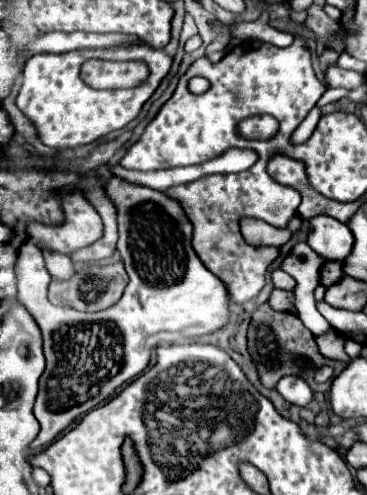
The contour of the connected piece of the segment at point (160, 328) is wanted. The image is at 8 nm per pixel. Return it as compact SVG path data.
M110 178L106 184L106 194L116 206L118 212L118 252L124 260L130 282L124 290L124 296L106 310L100 312L78 312L68 306L54 306L46 298L46 286L50 284L50 274L44 266L42 250L32 242L26 242L20 248L16 262L16 280L18 280L18 300L30 310L36 324L44 336L44 356L46 370L40 376L40 392L34 404L34 416L40 422L40 434L30 444L32 450L42 450L54 442L54 438L64 432L78 416L86 414L94 406L102 404L110 394L116 392L124 382L140 376L150 362L152 348L158 346L158 338L196 338L202 334L182 334L182 332L216 332L228 322L228 294L224 284L206 270L192 248L192 224L186 218L178 200L166 196L164 192L134 186L120 178Z

